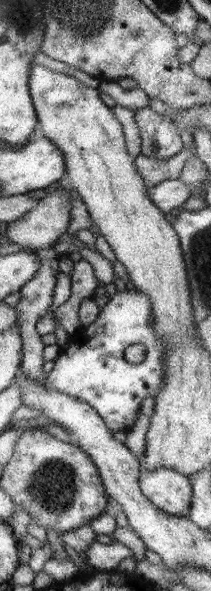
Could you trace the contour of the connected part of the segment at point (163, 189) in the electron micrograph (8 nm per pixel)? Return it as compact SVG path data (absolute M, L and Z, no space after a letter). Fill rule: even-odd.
M170 179L149 189L150 198L155 205L164 213L169 213L173 208L181 208L190 198L192 186L180 179Z

